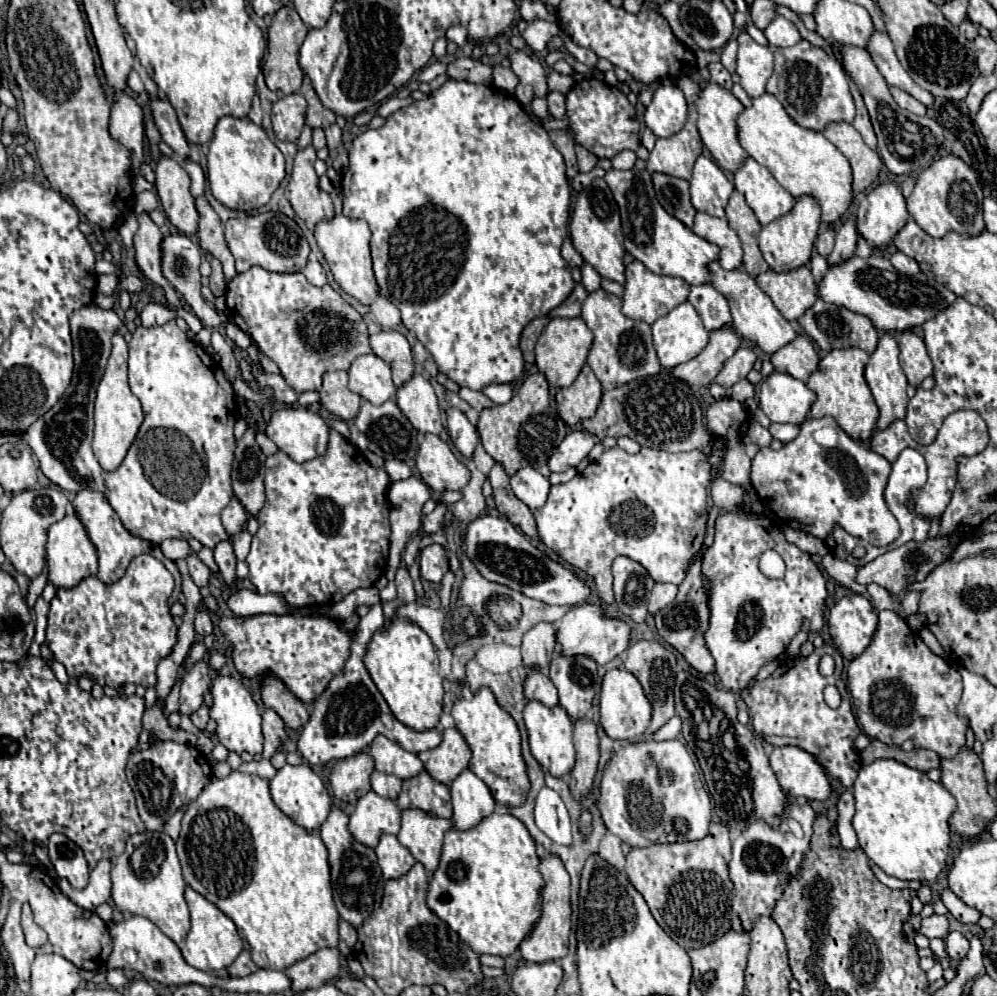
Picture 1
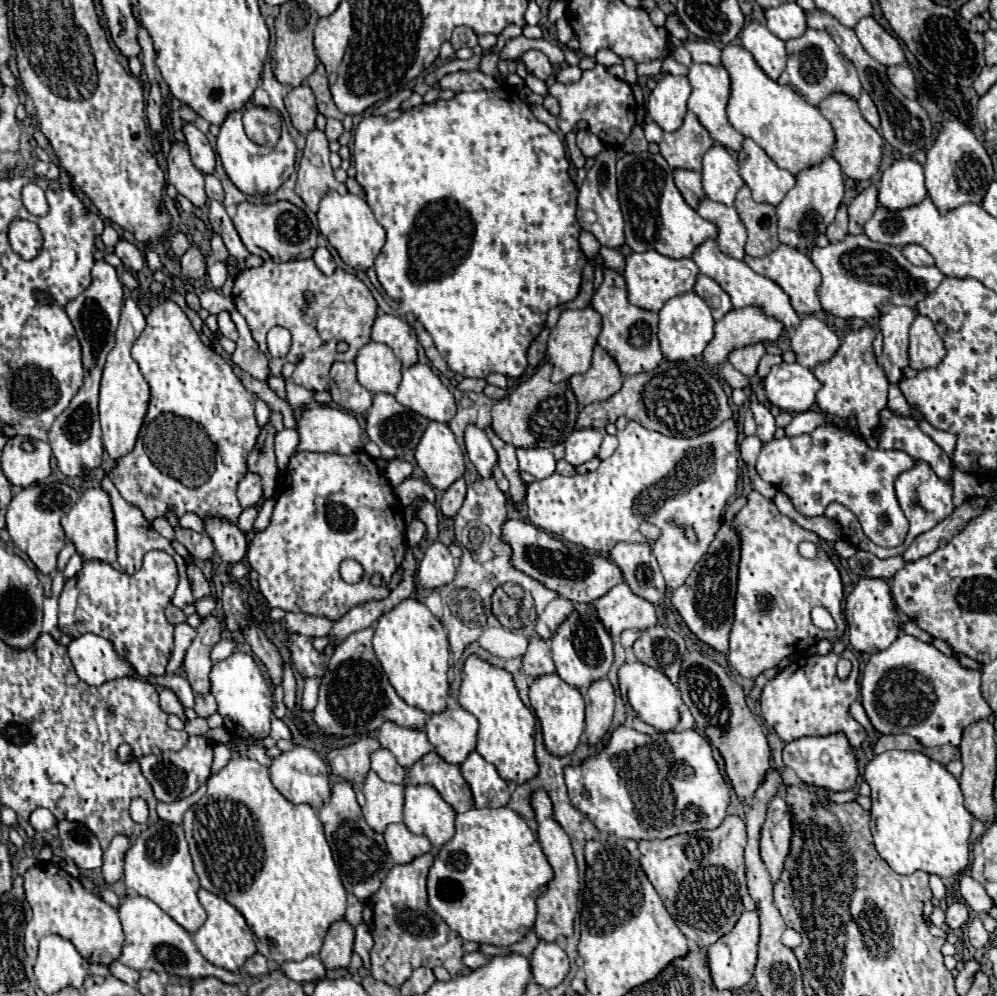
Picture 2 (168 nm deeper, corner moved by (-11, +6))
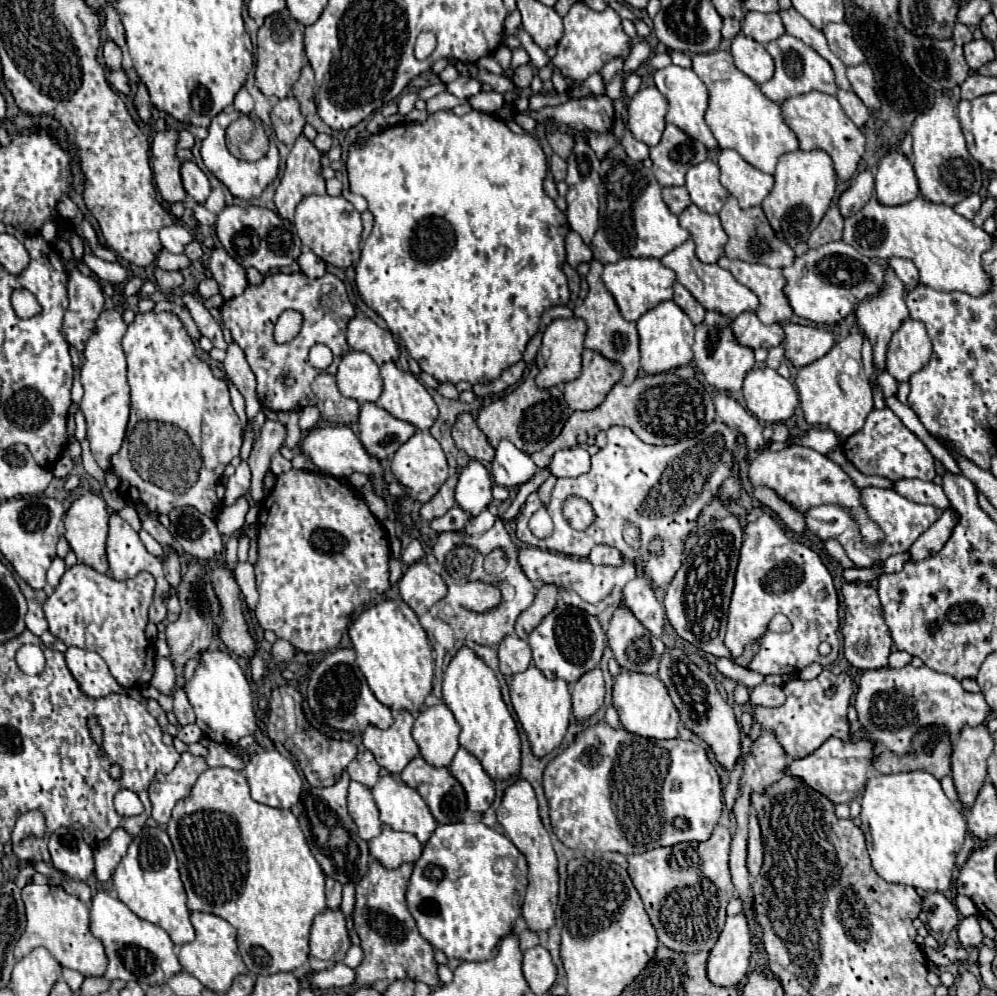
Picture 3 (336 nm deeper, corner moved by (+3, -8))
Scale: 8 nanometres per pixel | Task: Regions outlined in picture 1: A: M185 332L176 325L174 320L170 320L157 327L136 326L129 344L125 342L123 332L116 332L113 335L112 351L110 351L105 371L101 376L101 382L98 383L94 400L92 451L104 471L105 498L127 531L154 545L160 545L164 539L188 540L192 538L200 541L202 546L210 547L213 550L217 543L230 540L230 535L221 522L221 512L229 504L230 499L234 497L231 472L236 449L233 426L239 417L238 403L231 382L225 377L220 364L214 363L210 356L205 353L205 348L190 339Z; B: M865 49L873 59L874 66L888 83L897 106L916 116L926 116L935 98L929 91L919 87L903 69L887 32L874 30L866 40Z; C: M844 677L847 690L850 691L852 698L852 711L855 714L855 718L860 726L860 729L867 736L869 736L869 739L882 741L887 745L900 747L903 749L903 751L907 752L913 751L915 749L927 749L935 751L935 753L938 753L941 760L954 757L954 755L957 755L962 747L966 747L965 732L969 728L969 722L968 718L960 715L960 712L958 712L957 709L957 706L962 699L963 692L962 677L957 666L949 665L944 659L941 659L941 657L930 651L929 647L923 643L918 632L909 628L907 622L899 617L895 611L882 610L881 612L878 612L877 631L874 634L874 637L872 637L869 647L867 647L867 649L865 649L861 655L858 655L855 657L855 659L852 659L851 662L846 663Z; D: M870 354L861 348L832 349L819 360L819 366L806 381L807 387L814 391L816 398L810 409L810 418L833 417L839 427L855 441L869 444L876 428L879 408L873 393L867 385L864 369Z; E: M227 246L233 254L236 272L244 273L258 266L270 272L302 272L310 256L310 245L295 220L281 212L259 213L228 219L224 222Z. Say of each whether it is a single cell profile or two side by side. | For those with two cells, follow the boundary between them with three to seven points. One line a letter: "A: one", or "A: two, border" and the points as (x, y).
A: two, border (128, 344), (127, 383), (140, 403), (143, 417), (121, 462), (113, 470), (104, 472)
B: two, border (889, 86), (893, 85), (902, 88), (928, 109)
C: one
D: one
E: one

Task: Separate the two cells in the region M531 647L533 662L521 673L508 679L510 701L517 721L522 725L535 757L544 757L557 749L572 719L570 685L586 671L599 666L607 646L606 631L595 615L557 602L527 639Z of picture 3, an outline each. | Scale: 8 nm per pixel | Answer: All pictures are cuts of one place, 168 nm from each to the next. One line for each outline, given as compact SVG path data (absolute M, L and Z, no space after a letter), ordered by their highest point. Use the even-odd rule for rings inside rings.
M559 601L551 613L530 632L527 642L531 647L533 663L544 676L564 679L570 685L586 671L599 666L605 646L608 645L606 631L595 615Z
M531 662L524 671L508 679L510 701L517 721L522 725L535 757L544 757L557 749L572 719L570 684L564 679L546 678L542 671Z

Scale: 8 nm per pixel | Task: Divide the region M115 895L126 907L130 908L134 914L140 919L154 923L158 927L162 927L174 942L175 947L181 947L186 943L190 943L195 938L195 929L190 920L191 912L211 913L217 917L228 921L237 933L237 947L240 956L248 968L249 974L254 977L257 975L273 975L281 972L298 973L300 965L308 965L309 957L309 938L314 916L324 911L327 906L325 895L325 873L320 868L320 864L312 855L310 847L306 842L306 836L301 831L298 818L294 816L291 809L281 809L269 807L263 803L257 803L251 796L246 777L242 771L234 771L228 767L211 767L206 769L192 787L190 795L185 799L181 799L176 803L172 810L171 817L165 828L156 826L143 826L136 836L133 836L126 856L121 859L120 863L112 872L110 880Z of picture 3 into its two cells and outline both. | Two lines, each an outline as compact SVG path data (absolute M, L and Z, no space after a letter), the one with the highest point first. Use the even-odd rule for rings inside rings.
M211 767L206 769L192 787L190 795L176 803L172 810L168 824L165 826L166 834L170 837L174 854L177 858L180 879L186 890L187 906L190 912L211 913L217 917L228 921L237 933L237 947L240 956L248 968L249 974L273 975L281 972L298 973L300 965L308 965L309 938L314 916L324 911L327 906L325 895L325 873L320 868L320 864L312 855L310 847L306 842L306 836L301 831L298 818L294 816L291 809L281 809L269 807L263 803L257 803L251 796L246 777L242 771L234 771L228 767Z
M143 826L140 832L136 834L136 836L133 836L130 846L128 846L126 856L121 859L120 863L118 863L114 869L114 872L112 872L110 883L111 885L114 883L116 889L112 889L115 895L126 907L130 908L130 911L138 915L140 919L144 919L144 921L149 921L149 923L154 923L154 925L162 927L162 929L170 935L175 947L181 947L181 945L194 940L195 929L190 920L191 912L187 906L186 890L184 890L184 886L180 879L177 858L165 828L159 826Z

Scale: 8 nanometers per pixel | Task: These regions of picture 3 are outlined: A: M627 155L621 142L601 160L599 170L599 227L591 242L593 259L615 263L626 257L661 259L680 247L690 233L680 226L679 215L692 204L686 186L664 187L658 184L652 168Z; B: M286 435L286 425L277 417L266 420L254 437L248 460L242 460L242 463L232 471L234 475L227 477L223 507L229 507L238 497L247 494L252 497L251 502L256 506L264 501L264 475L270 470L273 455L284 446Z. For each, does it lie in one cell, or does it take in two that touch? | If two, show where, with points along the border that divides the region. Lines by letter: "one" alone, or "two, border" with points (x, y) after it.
A: two, border (661, 188), (663, 202), (678, 216)
B: two, border (247, 461), (250, 470), (249, 493)

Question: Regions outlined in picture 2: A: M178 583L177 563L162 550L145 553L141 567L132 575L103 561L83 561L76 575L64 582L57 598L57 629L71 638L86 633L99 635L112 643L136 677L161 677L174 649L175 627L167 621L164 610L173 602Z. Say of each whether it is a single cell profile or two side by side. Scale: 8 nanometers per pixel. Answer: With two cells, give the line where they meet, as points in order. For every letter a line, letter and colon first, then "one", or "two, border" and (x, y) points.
A: one

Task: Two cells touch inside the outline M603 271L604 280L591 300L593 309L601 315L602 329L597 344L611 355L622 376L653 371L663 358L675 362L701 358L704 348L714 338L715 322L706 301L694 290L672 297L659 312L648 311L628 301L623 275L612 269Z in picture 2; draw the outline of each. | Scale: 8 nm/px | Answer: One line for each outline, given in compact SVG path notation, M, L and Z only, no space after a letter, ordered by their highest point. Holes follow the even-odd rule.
M604 268L603 271L604 280L595 290L591 300L593 309L601 315L602 329L597 344L611 355L622 376L653 371L664 358L660 340L658 340L658 312L631 305L627 298L627 287L623 275L612 269Z
M693 291L677 295L668 300L667 303L658 312L659 329L658 340L664 358L684 362L693 358L701 358L704 348L714 338L714 318L706 301L701 299Z

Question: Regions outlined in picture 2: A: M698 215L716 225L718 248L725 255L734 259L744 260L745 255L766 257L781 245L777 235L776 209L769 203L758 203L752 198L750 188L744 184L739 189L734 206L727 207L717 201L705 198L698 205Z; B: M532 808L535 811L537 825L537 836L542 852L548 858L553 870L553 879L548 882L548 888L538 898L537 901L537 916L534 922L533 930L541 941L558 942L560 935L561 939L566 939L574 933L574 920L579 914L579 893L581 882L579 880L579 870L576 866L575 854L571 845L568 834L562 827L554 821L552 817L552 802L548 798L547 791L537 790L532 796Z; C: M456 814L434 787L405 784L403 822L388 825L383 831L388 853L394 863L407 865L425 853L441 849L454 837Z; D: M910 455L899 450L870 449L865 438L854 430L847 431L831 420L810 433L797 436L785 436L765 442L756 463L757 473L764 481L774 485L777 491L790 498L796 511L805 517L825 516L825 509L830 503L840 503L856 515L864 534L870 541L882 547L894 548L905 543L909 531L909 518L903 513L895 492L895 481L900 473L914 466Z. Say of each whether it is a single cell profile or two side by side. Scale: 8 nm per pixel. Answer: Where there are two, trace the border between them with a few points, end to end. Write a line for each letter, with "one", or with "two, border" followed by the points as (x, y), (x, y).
A: two, border (732, 206), (735, 208), (739, 220), (746, 229), (744, 246), (746, 254)
B: one
C: two, border (403, 822), (411, 832), (423, 834), (434, 850)
D: one

